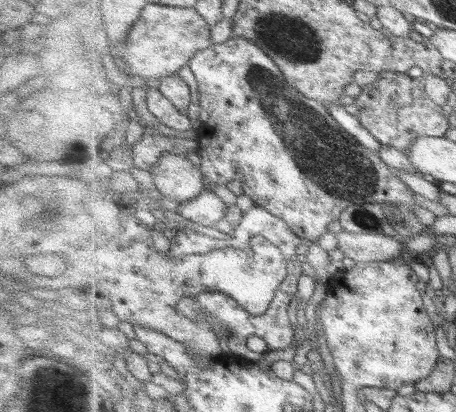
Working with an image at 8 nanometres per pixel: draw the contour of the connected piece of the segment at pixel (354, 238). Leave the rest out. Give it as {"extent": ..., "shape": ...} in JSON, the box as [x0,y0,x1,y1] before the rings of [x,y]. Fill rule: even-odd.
{"extent":[336,229,407,263],"shape":[[[343,229],[336,234],[336,237],[337,247],[345,256],[352,258],[357,263],[377,260],[387,262],[407,250],[404,240],[398,236],[377,233],[351,234]]]}

